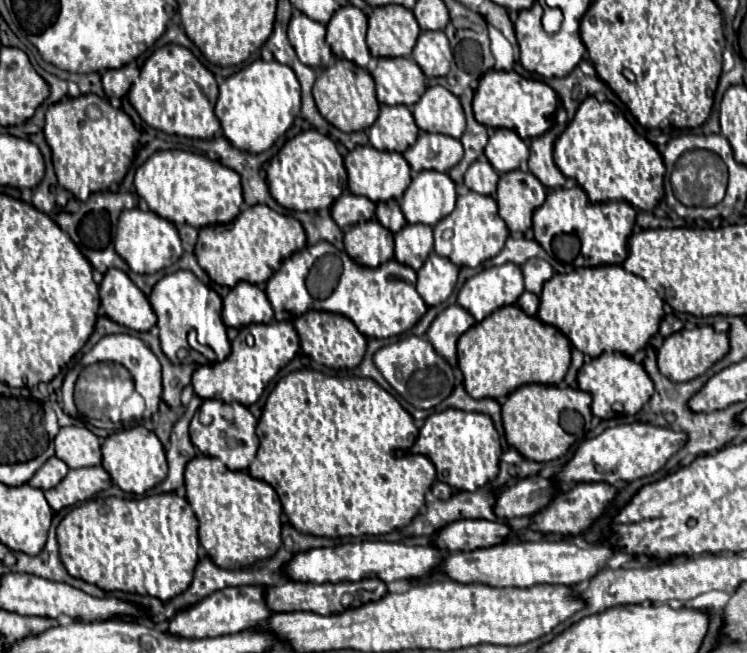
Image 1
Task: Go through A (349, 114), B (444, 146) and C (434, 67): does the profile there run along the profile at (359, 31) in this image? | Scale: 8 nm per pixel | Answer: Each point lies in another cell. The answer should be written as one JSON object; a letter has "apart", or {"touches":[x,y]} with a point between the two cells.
{"A":{"touches":[353,62]},"B":"apart","C":"apart"}

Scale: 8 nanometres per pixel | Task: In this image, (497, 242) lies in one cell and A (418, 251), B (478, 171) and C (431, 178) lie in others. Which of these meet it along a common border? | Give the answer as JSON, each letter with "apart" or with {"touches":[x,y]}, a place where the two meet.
{"A":{"touches":[433,238]},"B":{"touches":[481,193]},"C":{"touches":[448,213]}}

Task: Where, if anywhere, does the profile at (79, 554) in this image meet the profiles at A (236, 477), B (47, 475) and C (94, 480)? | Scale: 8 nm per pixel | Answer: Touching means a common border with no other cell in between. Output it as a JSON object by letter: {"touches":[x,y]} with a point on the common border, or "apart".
{"A":{"touches":[195,517]},"B":"apart","C":{"touches":[84,501]}}

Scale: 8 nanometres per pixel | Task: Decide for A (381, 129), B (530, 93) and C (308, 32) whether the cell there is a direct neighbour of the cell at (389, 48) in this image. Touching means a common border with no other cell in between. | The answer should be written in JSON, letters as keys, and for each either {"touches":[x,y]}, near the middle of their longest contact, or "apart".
{"A":"apart","B":"apart","C":"apart"}

